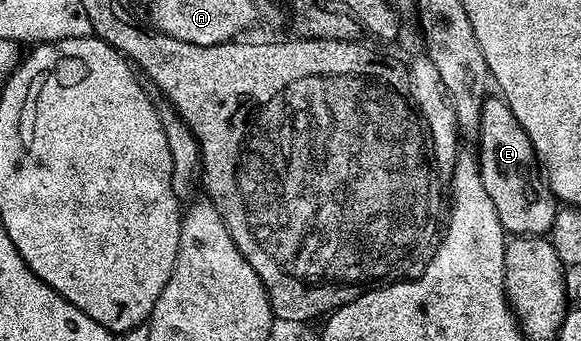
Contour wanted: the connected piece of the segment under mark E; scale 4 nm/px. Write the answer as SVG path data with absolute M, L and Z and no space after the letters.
M486 95L481 107L479 130L475 143L481 147L479 163L483 190L495 202L499 222L513 236L545 236L555 222L559 201L549 190L533 152L527 130L519 126L519 118L511 114L511 106L500 95Z

